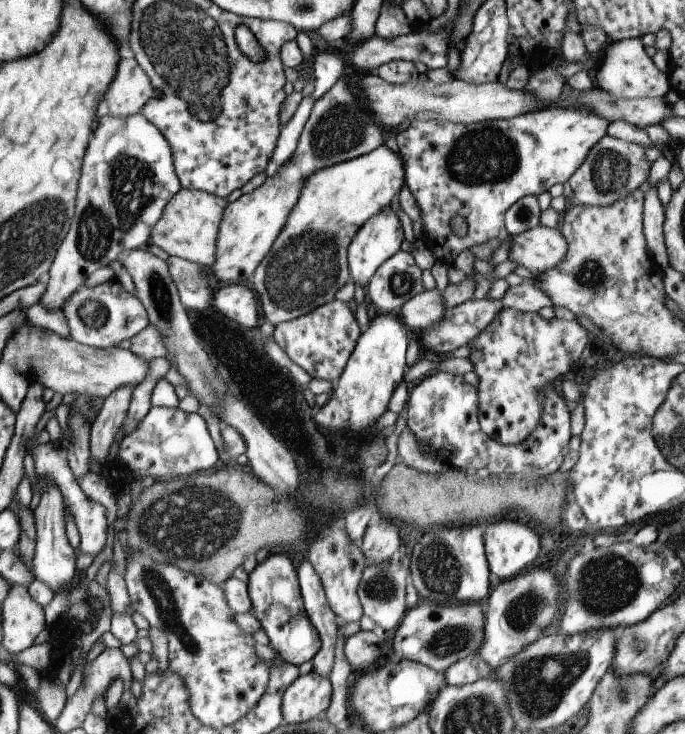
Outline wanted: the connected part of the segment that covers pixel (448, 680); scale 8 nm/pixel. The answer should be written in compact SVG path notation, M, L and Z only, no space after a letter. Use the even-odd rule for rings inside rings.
M477 652L451 664L443 674L443 680L449 686L465 686L473 684L479 678L485 678L492 669L479 658Z

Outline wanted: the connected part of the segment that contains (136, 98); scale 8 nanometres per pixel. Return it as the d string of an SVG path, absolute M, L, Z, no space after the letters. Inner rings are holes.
M121 58L119 70L111 86L107 86L103 100L107 103L109 116L127 118L140 112L152 95L153 88L137 62L133 58Z

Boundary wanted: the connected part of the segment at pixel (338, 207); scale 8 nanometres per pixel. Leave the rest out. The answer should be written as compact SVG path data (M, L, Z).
M387 143L351 161L309 174L303 180L299 198L291 208L291 214L287 216L283 230L279 232L268 254L261 258L261 262L251 274L251 288L259 302L261 321L274 325L288 322L335 299L335 292L350 281L346 258L347 246L357 234L357 230L369 218L375 216L379 210L389 208L391 199L395 193L399 194L403 182L402 159L387 148Z

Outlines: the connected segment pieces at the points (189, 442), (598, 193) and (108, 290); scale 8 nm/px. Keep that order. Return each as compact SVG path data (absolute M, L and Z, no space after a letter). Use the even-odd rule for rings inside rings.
M151 406L137 427L119 442L121 464L131 470L134 479L150 476L190 477L197 472L212 471L220 465L207 426L197 413L186 414L179 408Z
M603 136L591 146L585 160L567 180L571 187L571 202L583 206L611 206L615 200L625 198L633 190L641 188L647 179L651 162L645 158L645 149L631 142L611 136Z
M114 278L100 286L79 288L67 298L60 311L67 322L69 337L79 344L99 350L115 347L121 340L135 337L148 324L141 302L125 292Z

